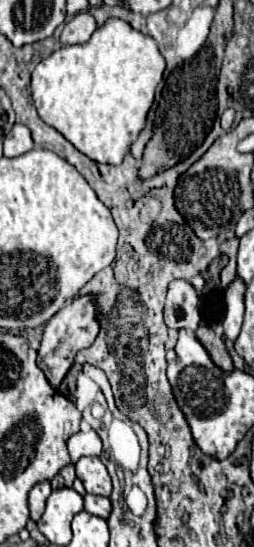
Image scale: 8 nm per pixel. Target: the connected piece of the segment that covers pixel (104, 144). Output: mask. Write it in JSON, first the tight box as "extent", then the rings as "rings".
{"extent":[31,18,165,164],"rings":[[[111,18],[105,26],[99,26],[93,32],[89,42],[63,46],[37,64],[31,78],[33,102],[41,120],[61,132],[87,158],[99,164],[121,164],[147,122],[163,70],[165,60],[157,50],[157,42],[151,36],[133,30],[127,22]]]}

